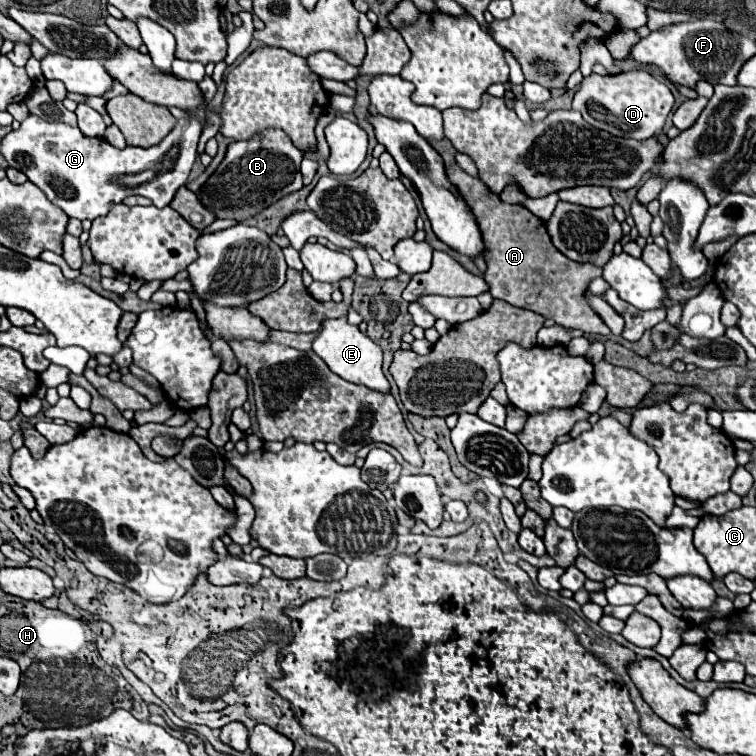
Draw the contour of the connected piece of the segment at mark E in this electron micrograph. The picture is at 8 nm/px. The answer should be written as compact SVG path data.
M346 317L326 319L322 323L322 331L314 339L312 349L342 379L346 379L350 383L366 385L366 387L370 387L374 391L380 391L380 393L390 393L390 383L382 373L382 349L372 339L368 339L358 327L350 325L346 321Z

